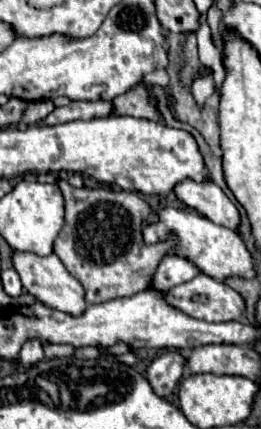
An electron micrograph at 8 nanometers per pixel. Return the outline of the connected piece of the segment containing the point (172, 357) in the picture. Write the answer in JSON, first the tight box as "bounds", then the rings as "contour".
{"bounds":[146,351,186,397],"contour":[[[168,351],[148,367],[146,377],[160,397],[168,397],[178,385],[184,367],[186,367],[186,357],[180,351]]]}

